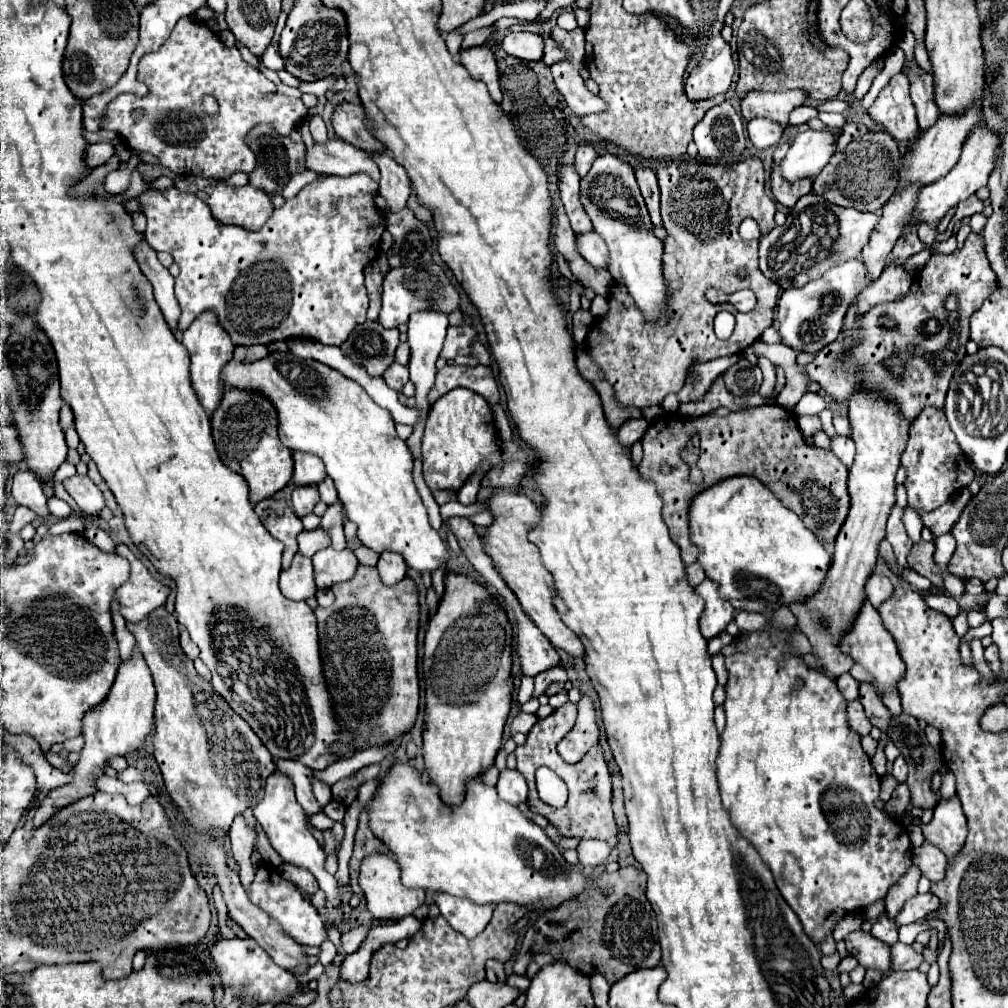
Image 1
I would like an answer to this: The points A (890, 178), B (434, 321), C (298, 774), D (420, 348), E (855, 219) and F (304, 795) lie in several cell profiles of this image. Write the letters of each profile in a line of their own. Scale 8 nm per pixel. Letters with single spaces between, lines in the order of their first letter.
A
B D
C F
E

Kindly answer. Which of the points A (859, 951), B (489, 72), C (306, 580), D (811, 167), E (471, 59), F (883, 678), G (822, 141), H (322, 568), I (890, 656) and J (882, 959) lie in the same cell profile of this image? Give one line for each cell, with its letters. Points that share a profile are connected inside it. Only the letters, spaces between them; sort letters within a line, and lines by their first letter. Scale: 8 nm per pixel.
A J
B E
C
D G
F I
H

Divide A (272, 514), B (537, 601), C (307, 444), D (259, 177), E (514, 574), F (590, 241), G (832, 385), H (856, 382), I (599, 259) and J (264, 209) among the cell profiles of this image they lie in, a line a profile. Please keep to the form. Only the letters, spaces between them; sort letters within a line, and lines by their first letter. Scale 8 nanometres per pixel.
A
B E
C
D
F I
G H
J

